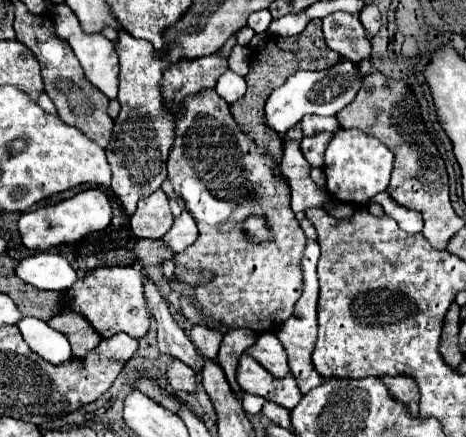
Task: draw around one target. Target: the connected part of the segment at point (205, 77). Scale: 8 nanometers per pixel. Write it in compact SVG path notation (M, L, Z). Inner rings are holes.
M235 35L228 38L223 45L221 57L198 57L198 59L186 59L178 61L172 67L164 71L164 81L162 81L162 93L164 101L170 107L172 113L178 111L180 101L190 95L198 93L206 87L214 87L218 77L228 69L228 57L237 44Z

